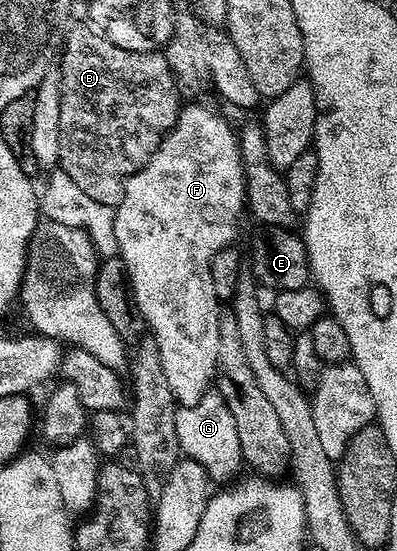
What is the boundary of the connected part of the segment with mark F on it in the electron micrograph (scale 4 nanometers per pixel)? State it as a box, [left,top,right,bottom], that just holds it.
[114,103,246,408]

